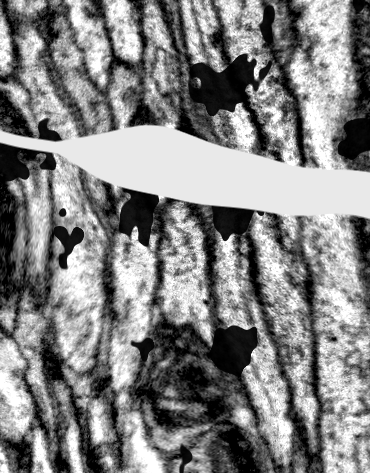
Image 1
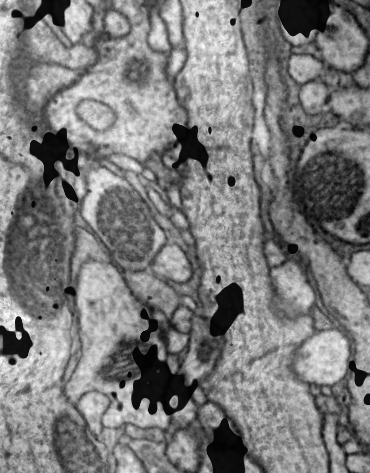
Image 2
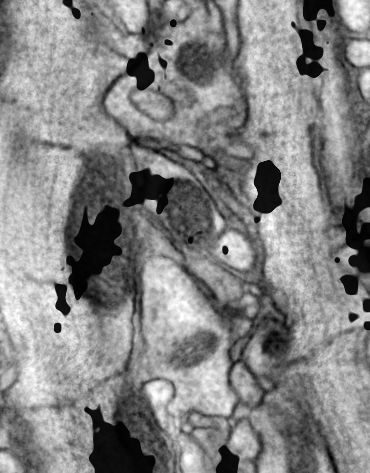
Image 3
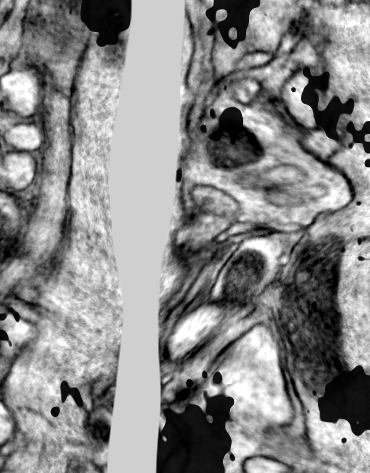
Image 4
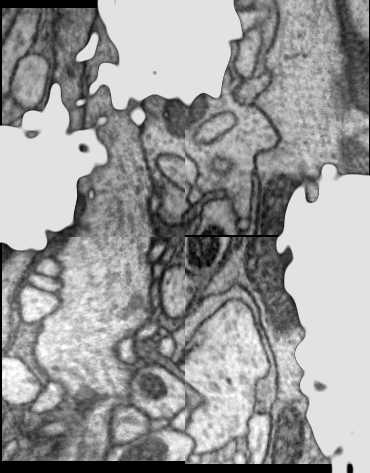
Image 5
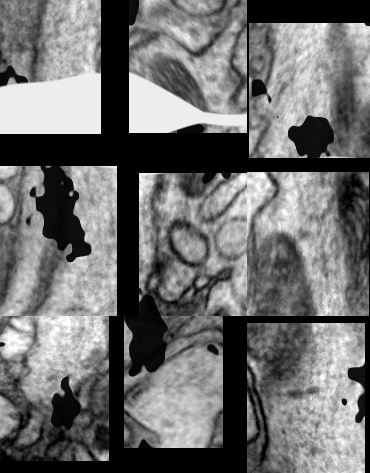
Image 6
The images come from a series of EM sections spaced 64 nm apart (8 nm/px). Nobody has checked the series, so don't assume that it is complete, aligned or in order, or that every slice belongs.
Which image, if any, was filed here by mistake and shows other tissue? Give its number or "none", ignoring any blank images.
1

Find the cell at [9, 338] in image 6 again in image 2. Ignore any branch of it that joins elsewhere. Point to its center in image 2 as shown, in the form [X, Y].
[293, 294]

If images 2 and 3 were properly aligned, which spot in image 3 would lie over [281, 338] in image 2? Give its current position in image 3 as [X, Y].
[343, 323]

